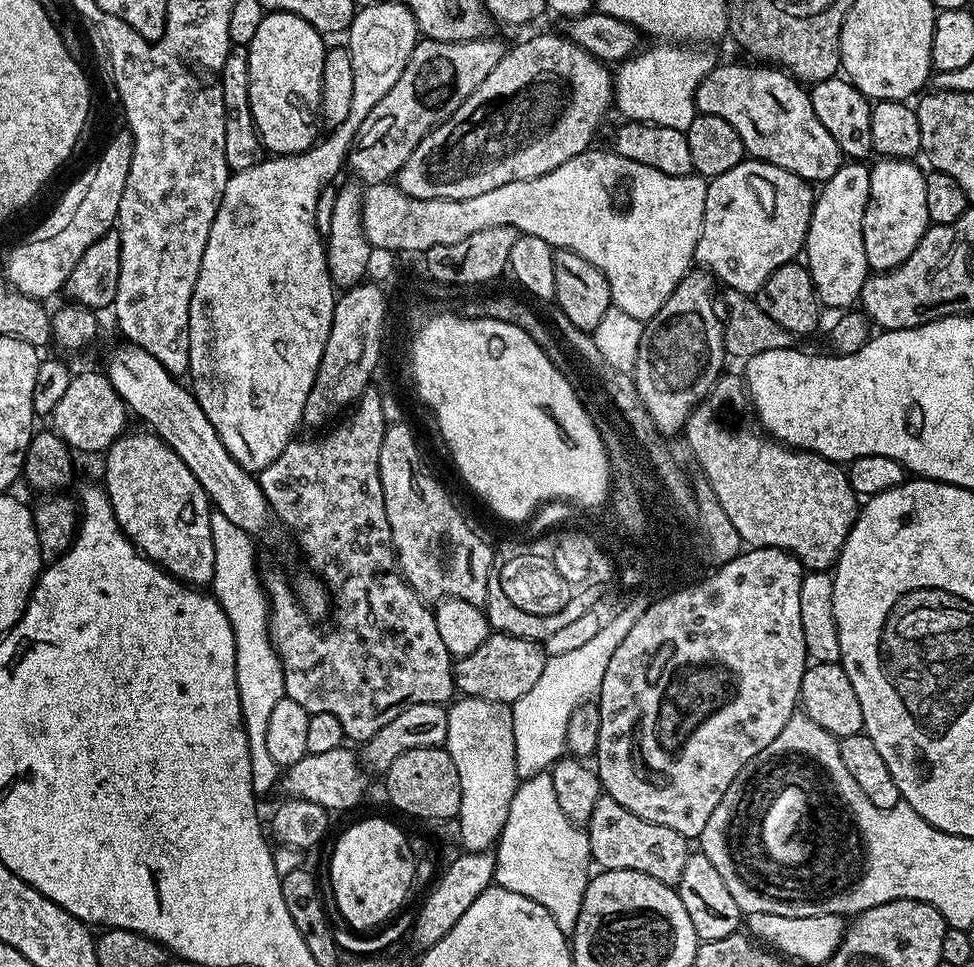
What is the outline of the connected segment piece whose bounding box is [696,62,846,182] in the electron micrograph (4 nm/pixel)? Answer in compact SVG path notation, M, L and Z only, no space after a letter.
M719 64L702 78L696 91L696 111L699 114L714 114L714 118L726 118L734 130L738 130L738 138L742 138L745 153L753 160L764 160L768 164L778 166L782 170L790 170L809 182L823 182L838 174L838 170L846 163L844 151L834 142L830 130L818 122L818 114L814 114L811 95L805 85L795 76L775 66L757 66L748 64Z

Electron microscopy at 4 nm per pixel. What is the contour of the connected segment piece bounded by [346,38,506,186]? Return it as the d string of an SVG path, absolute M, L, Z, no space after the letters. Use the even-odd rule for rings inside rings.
M421 39L414 46L412 56L406 62L406 70L398 74L398 82L390 86L386 98L366 114L366 122L358 130L348 152L347 167L361 185L387 184L399 172L401 166L414 154L414 146L422 142L425 134L437 128L498 66L504 57L506 44L500 40L463 40L462 42L442 42Z

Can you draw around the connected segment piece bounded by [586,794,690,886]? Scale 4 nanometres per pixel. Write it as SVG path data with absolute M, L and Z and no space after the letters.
M601 794L598 802L594 802L594 814L590 814L586 831L592 860L600 863L601 869L638 870L663 884L679 885L690 854L689 837L670 830L670 826L658 826L646 822L646 818L638 818L638 814L630 814L626 806L618 806L607 794Z

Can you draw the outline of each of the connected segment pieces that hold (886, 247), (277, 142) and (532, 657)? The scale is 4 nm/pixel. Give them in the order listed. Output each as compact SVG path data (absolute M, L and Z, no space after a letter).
M884 158L876 163L880 164L873 163L870 168L870 199L862 222L862 242L873 273L889 272L891 268L906 262L930 227L925 173L920 172L916 162Z
M269 11L262 18L262 26L258 26L254 38L246 45L250 70L250 114L256 123L260 142L269 153L277 156L296 156L300 152L308 151L321 135L320 103L323 94L322 72L326 51L324 40L325 37L321 32L310 26L306 18L298 18L298 14L289 12Z
M493 631L486 642L474 650L474 654L466 654L455 661L452 669L454 688L464 696L477 696L511 706L534 686L547 660L543 643L521 636L509 636L507 632Z

